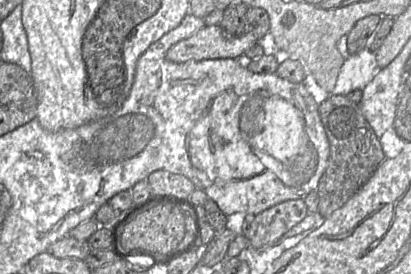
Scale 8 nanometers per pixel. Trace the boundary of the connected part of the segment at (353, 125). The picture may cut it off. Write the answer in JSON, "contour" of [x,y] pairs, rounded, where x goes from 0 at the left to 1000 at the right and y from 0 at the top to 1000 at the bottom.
{"contour":[[[803,343],[774,383],[774,409],[803,533],[796,609],[771,686],[774,777],[796,796],[873,697],[939,569],[922,504],[881,416],[873,376],[866,380],[835,347]]]}

